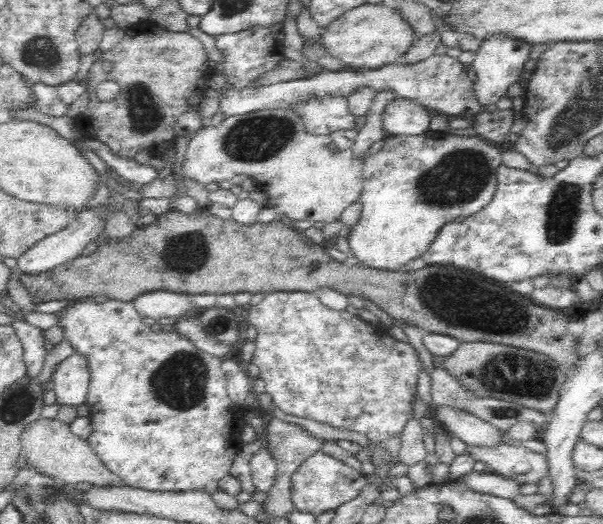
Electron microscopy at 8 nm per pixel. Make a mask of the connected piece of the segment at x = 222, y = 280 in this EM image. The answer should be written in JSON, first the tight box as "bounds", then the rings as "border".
{"bounds":[18,208,585,371],"border":[[[198,208],[195,212],[183,213],[177,210],[171,212],[167,211],[161,216],[156,217],[156,219],[148,219],[140,223],[135,232],[129,236],[127,242],[116,242],[115,240],[108,239],[106,241],[100,242],[98,249],[87,256],[81,256],[75,258],[75,260],[70,260],[57,268],[51,268],[47,272],[41,272],[41,274],[27,274],[20,273],[18,281],[23,285],[29,292],[30,296],[33,298],[33,303],[35,305],[43,304],[43,302],[52,302],[53,300],[85,300],[89,297],[95,297],[99,295],[109,296],[112,300],[121,300],[130,302],[136,297],[139,297],[145,292],[153,291],[169,291],[174,293],[180,293],[182,295],[196,295],[196,294],[233,294],[235,292],[263,292],[263,291],[303,291],[311,292],[317,290],[317,288],[323,288],[323,286],[330,286],[343,295],[354,294],[361,295],[361,297],[368,298],[371,302],[377,304],[383,311],[389,314],[391,318],[397,318],[401,323],[411,324],[417,326],[417,328],[423,328],[430,333],[445,334],[447,336],[452,336],[459,341],[464,342],[490,342],[495,344],[502,344],[511,347],[521,347],[533,352],[538,352],[539,354],[548,356],[553,360],[556,360],[559,364],[563,365],[568,371],[576,369],[578,360],[582,357],[585,350],[579,345],[579,338],[577,338],[573,333],[569,331],[568,324],[570,323],[571,312],[570,311],[555,311],[554,309],[545,309],[541,306],[532,304],[532,302],[523,295],[515,294],[509,292],[507,288],[503,286],[497,286],[489,280],[485,280],[483,276],[475,276],[473,272],[467,272],[467,269],[458,269],[457,267],[451,266],[441,266],[441,265],[427,265],[417,271],[383,271],[377,270],[371,267],[360,267],[355,265],[352,267],[343,265],[335,261],[328,253],[325,253],[319,245],[314,245],[309,242],[301,232],[297,232],[291,226],[285,225],[283,222],[275,221],[270,224],[262,224],[256,221],[251,225],[243,225],[235,222],[235,220],[220,220],[215,215],[213,215],[206,208]]]}

